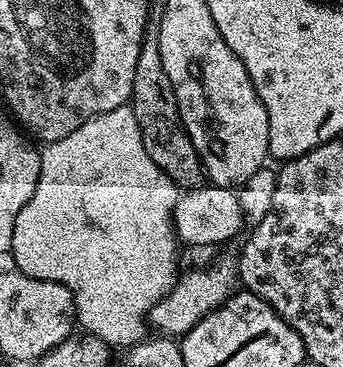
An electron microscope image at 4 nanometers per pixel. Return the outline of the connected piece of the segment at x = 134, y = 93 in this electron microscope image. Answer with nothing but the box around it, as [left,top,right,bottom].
[130,34,204,190]

